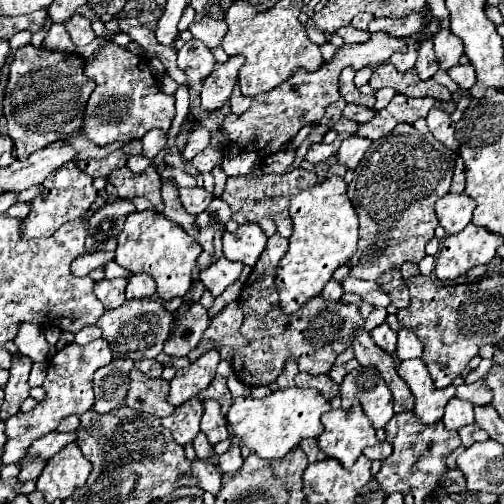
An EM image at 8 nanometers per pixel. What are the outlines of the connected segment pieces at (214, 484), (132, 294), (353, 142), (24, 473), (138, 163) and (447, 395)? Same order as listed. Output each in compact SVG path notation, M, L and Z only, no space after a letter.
M196 459L192 463L192 475L198 479L200 489L204 489L212 495L218 495L218 491L220 491L220 471L216 469L216 465L212 465L210 461Z
M134 273L128 277L128 287L126 287L126 299L142 299L142 297L152 297L156 293L154 279L146 273Z
M348 137L342 141L338 153L336 153L336 161L340 165L346 165L348 169L354 169L360 161L360 157L364 157L364 151L370 147L368 139L364 137Z
M30 461L30 465L24 465L24 469L20 471L18 479L20 481L36 481L42 469L44 469L44 463L42 461Z
M132 155L132 157L128 157L128 169L132 169L134 173L142 173L150 163L152 161L148 157L144 157L144 155Z
M408 359L398 365L398 375L406 381L408 389L414 395L414 415L430 425L444 415L444 405L454 397L454 387L448 385L444 389L436 389L432 385L432 377L424 361Z

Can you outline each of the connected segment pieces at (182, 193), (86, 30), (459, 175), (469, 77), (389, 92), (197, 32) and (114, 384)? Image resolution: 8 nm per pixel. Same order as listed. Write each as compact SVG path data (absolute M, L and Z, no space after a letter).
M178 187L178 197L182 207L192 215L200 215L212 201L212 193L202 187Z
M74 15L66 23L66 29L68 29L74 45L86 45L86 43L90 43L96 37L92 27L90 27L90 21L84 15Z
M458 157L456 159L456 167L454 167L454 177L452 177L452 187L450 187L450 193L462 193L464 191L464 163L462 159Z
M456 65L448 71L450 79L458 83L460 89L472 89L472 85L476 85L476 71L472 69L472 65Z
M392 88L379 89L375 95L376 103L374 105L374 109L376 111L380 111L384 107L386 107L388 103L390 103L395 94L396 91Z
M204 17L202 21L190 25L192 37L202 41L208 49L216 49L220 45L226 29L228 29L226 21L216 21L216 19L210 19L210 17Z
M112 359L106 367L100 367L94 373L94 411L106 413L118 409L126 401L130 389L130 371L134 367L132 359Z

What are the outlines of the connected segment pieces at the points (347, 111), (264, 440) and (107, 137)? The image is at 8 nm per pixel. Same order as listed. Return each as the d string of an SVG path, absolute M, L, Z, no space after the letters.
M346 105L342 115L356 121L356 123L368 123L376 115L376 111L370 107L362 107L362 105Z
M282 389L274 391L270 397L254 399L254 397L238 397L230 405L226 415L230 431L238 437L254 455L262 459L284 457L290 449L294 449L306 437L318 437L322 433L320 417L330 411L328 401L316 393L316 389Z
M108 43L84 67L84 75L96 83L94 93L86 103L80 127L80 133L92 143L102 147L114 141L126 143L132 139L142 139L144 133L154 127L168 131L174 119L174 95L160 91L150 65L140 55L134 55L116 43Z

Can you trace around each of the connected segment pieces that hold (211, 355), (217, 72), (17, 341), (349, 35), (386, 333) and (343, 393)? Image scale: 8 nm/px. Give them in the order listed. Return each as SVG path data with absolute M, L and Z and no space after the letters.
M208 351L200 359L192 361L188 367L178 369L174 379L170 381L168 403L182 405L190 397L194 397L202 389L206 389L216 375L216 365L218 363L220 363L220 355L216 351Z
M240 55L230 57L226 63L218 65L212 71L212 75L204 81L202 93L200 93L200 103L202 103L204 111L214 111L228 101L232 87L238 81L240 63L244 63L244 57L240 57Z
M22 323L14 337L14 345L32 361L46 361L52 353L56 353L54 345L46 345L44 327L38 323Z
M348 25L348 27L340 27L338 31L336 31L342 39L344 39L344 43L366 43L368 39L370 39L370 33L366 33L366 31L360 31L360 29L356 29L356 27L352 27L352 25Z
M382 323L380 327L372 329L370 335L372 335L374 343L376 343L380 349L384 349L384 351L390 353L390 355L394 353L394 349L396 349L396 331L392 331L392 329L388 327L388 323Z
M358 367L350 371L340 383L340 397L342 409L348 409L354 399L358 399L374 429L382 429L394 415L392 393L380 373L376 373L372 367Z

